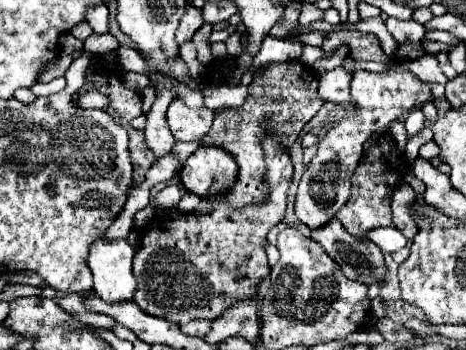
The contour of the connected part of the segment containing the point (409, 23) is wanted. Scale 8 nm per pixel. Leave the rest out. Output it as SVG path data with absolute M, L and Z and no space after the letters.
M394 17L386 19L386 27L390 35L402 45L402 43L420 43L426 29L424 26L413 19L400 20Z

